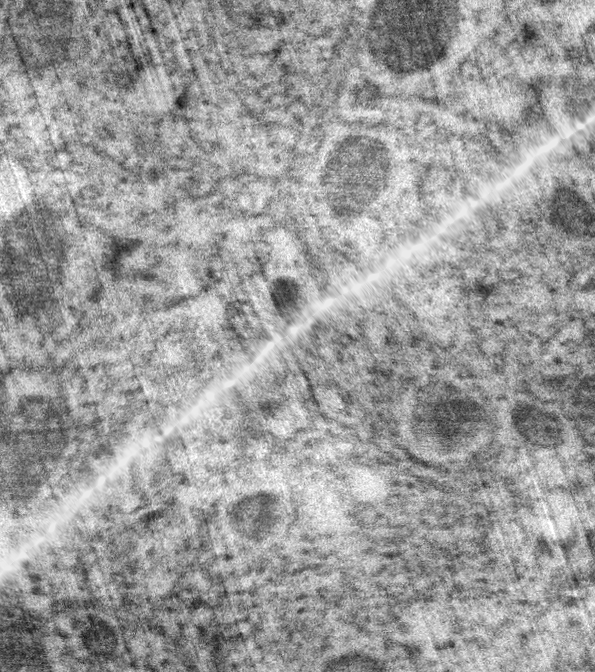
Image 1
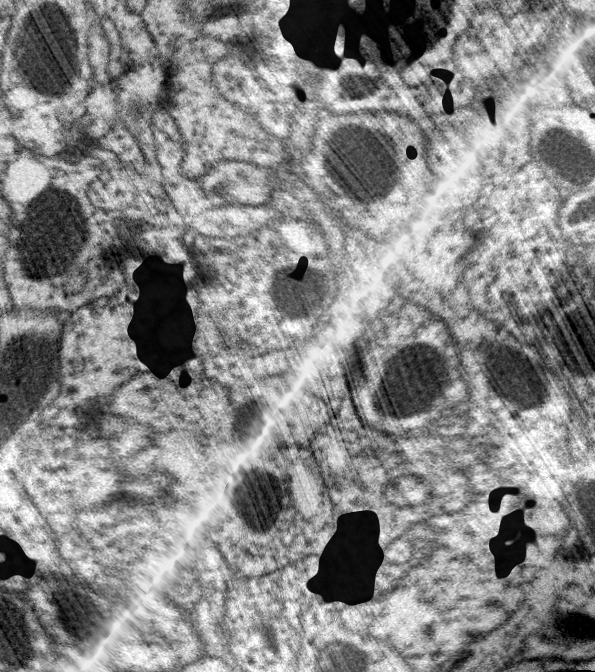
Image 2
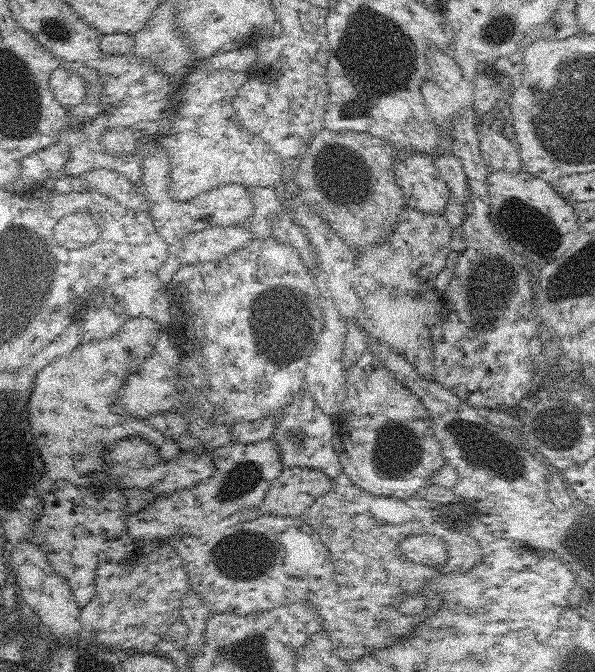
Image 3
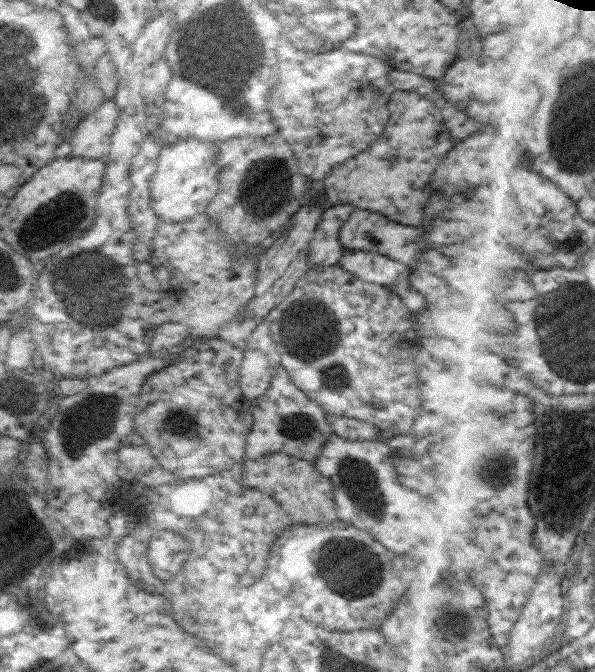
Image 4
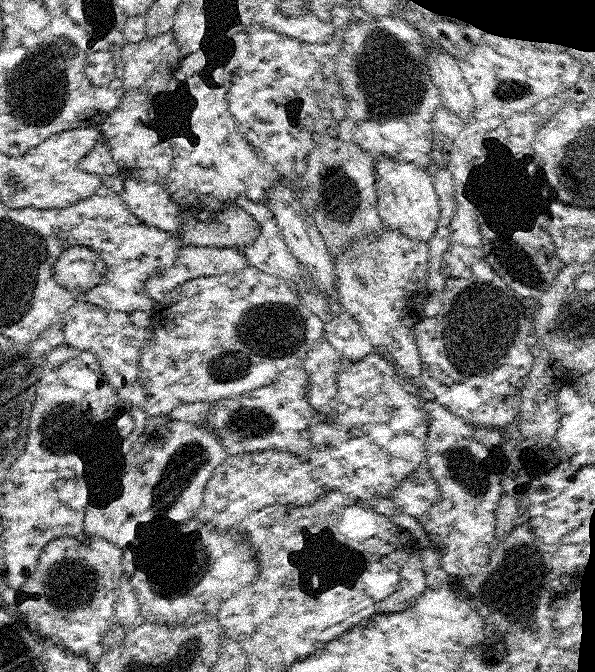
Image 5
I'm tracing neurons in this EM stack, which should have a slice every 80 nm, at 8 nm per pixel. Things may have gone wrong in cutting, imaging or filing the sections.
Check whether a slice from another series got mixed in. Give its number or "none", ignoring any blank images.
none

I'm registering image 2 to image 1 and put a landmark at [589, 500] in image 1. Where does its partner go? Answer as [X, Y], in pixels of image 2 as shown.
[582, 464]

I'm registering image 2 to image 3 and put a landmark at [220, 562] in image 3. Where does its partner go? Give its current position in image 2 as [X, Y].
[237, 506]

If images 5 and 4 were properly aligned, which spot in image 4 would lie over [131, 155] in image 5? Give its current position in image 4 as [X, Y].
[475, 180]

